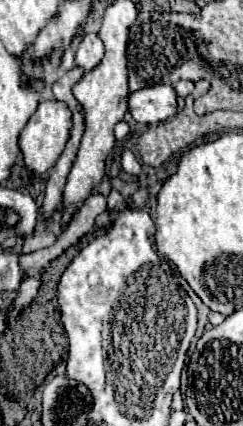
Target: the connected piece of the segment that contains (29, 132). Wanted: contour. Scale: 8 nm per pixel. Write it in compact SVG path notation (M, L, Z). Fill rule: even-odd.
M44 100L38 110L30 116L28 124L22 128L22 134L18 136L18 146L20 152L24 156L24 166L28 172L32 174L46 174L58 160L58 156L64 150L64 144L68 140L68 132L70 132L70 110L56 100Z

